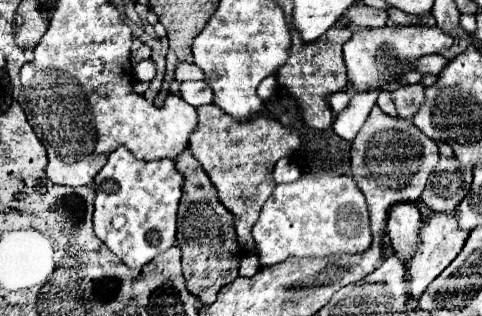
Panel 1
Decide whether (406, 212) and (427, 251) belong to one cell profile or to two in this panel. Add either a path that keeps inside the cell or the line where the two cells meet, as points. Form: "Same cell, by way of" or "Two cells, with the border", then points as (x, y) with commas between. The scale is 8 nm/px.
Two cells, with the border (406, 264), (410, 261), (410, 258), (416, 251), (418, 245), (417, 237), (419, 236), (420, 228), (423, 226), (423, 222)

